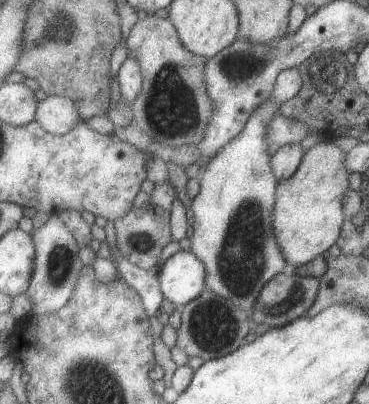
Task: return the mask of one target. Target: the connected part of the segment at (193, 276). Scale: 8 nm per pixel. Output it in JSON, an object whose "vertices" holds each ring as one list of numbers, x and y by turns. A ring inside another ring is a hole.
{"vertices":[[182,250,173,255,161,271,165,296,184,308,208,289,208,268,194,250]]}

